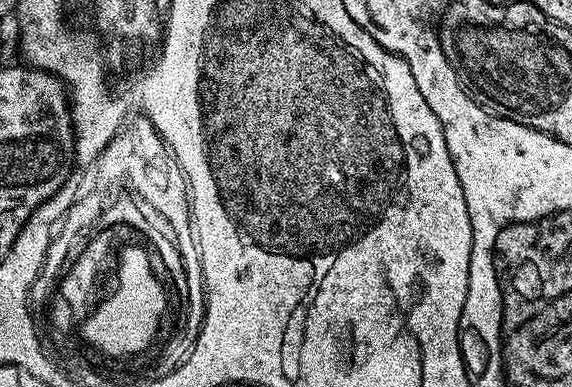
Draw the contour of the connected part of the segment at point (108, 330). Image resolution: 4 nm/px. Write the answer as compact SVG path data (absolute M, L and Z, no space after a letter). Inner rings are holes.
M130 249L122 257L119 268L119 287L115 296L103 302L100 312L93 316L89 324L86 324L86 336L90 338L94 344L101 344L101 348L105 348L109 352L132 352L141 348L141 344L145 344L145 340L149 340L149 336L156 335L153 328L157 325L157 316L161 312L161 292L157 288L156 280L153 280L152 272L149 272L148 263L152 257L148 252Z

